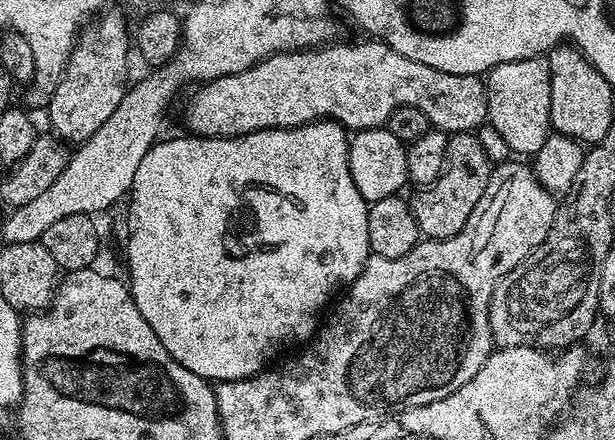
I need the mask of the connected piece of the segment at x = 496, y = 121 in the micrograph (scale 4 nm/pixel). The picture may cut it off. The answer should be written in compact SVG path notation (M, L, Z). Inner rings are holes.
M544 56L502 62L486 76L488 119L491 131L506 141L509 153L520 158L535 157L550 135L550 66Z

